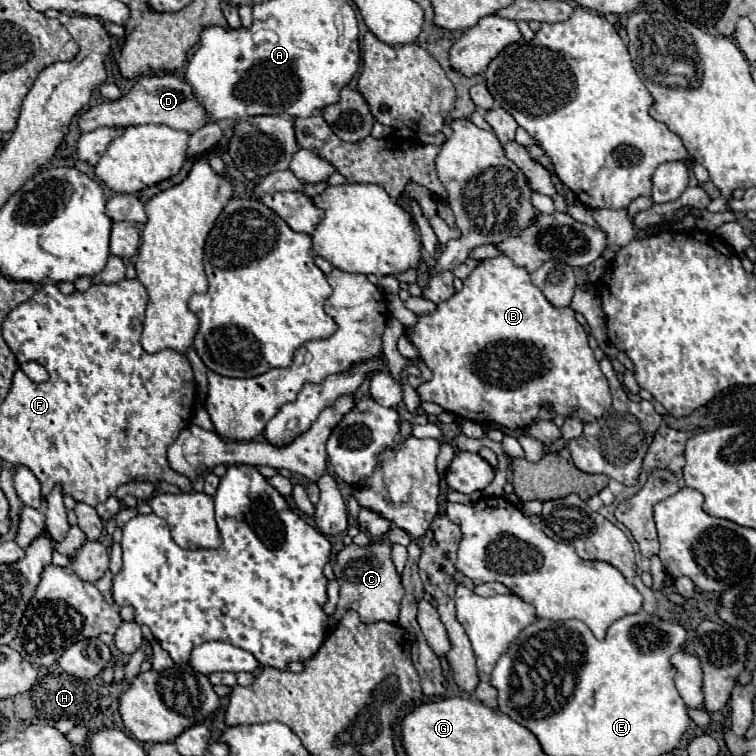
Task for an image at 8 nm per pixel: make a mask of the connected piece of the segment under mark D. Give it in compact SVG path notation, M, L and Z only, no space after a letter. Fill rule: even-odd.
M166 73L166 75L142 75L138 79L138 85L134 85L130 93L126 93L116 101L104 101L88 109L78 121L82 131L94 131L96 127L104 127L104 125L130 127L130 125L144 125L144 123L162 123L192 135L200 127L210 123L210 115L202 107L202 103L192 95L192 87L184 79Z

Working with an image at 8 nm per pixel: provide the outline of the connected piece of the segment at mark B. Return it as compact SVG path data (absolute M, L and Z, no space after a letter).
M506 255L484 259L464 279L462 291L440 303L436 313L418 317L418 325L408 335L408 341L416 345L432 371L432 379L418 387L420 399L438 403L444 411L462 419L476 423L494 421L508 429L524 429L538 419L550 419L546 405L552 405L564 417L578 417L582 421L602 417L610 407L608 381L594 359L586 331L574 319L574 311L570 307L554 307L530 281L530 273L514 265Z

